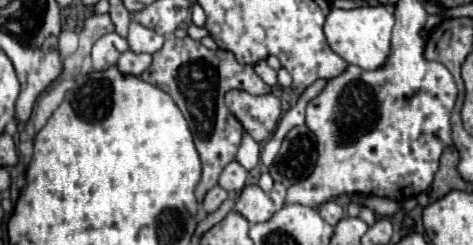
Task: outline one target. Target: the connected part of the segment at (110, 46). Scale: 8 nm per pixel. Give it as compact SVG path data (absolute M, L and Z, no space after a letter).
M109 32L109 34L101 36L95 42L93 52L91 52L91 56L93 56L93 70L105 70L105 68L113 66L125 50L129 50L129 44L117 32Z

